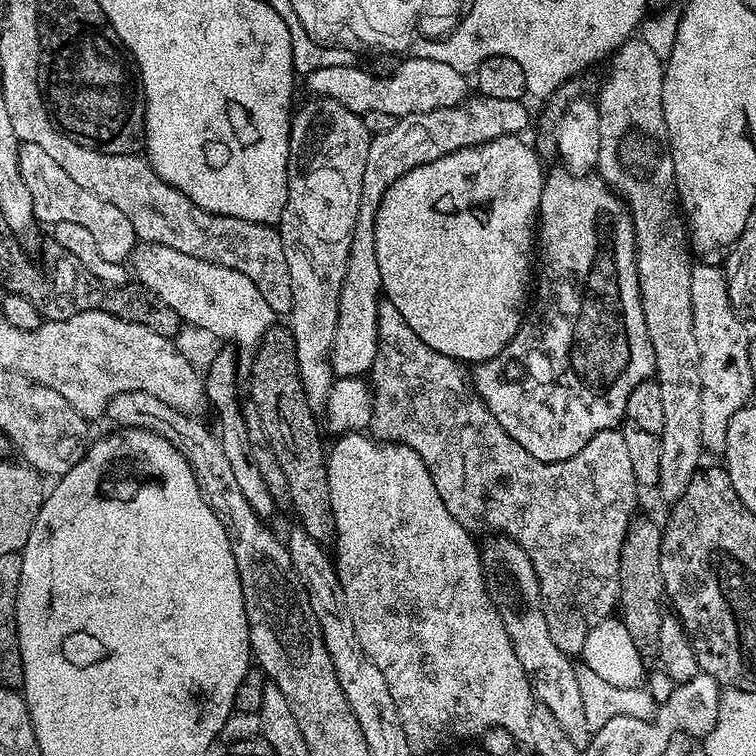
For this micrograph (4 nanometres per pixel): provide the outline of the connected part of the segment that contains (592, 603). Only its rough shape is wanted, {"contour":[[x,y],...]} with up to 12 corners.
{"contour":[[387,298],[371,435],[538,574],[562,654],[617,611],[624,433],[538,462]]}

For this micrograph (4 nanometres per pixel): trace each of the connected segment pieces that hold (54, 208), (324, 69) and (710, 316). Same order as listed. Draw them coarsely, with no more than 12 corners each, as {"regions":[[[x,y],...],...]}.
{"regions":[[[42,146],[20,165],[41,225],[86,226],[124,264],[138,241],[118,206],[82,190]],[[431,55],[389,76],[352,64],[307,73],[309,93],[398,118],[462,104],[465,73]],[[724,269],[690,274],[700,351],[702,442],[726,426],[753,399],[745,321]]]}

